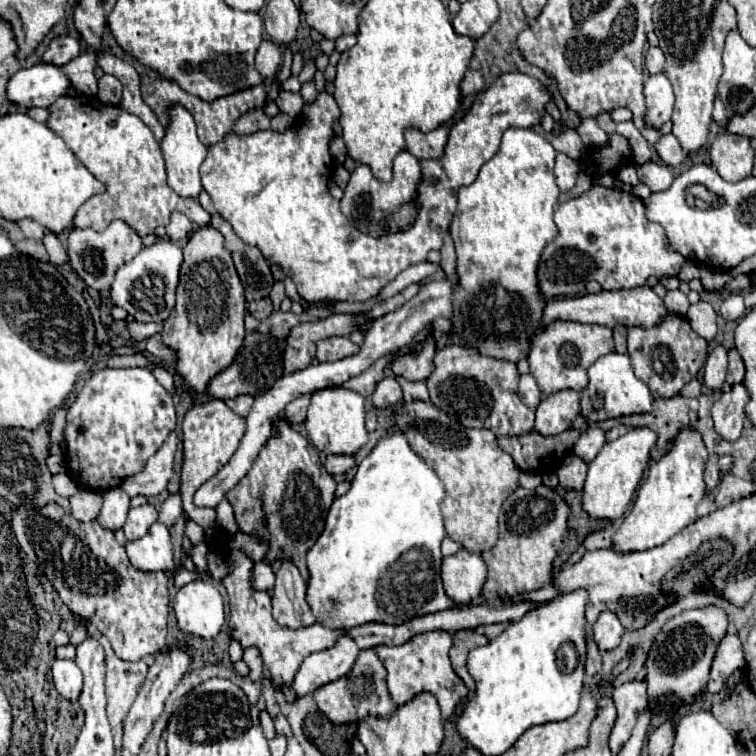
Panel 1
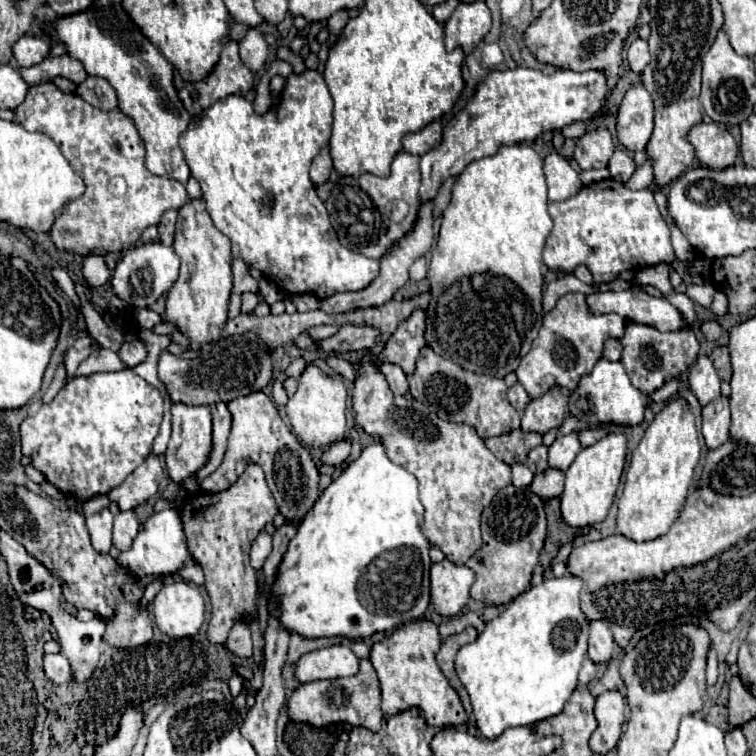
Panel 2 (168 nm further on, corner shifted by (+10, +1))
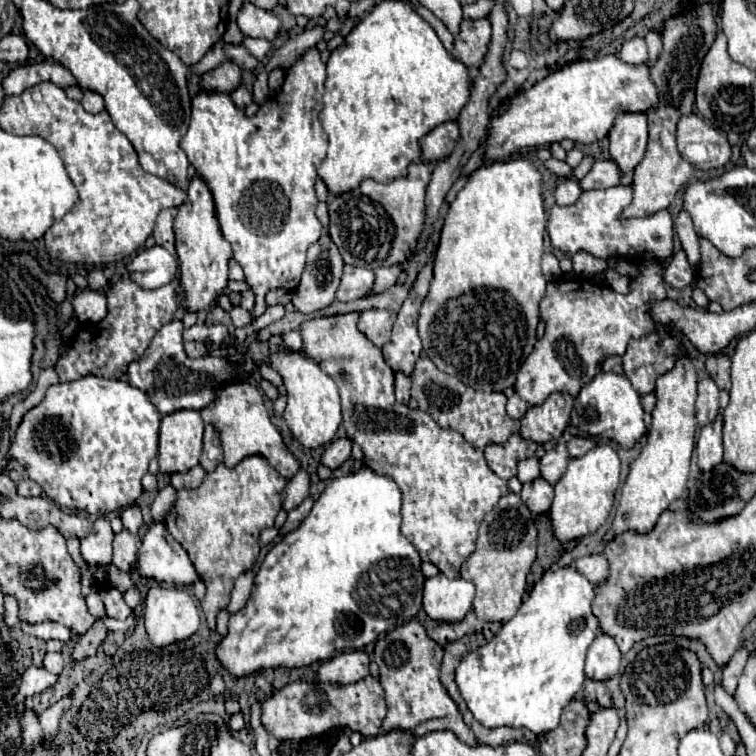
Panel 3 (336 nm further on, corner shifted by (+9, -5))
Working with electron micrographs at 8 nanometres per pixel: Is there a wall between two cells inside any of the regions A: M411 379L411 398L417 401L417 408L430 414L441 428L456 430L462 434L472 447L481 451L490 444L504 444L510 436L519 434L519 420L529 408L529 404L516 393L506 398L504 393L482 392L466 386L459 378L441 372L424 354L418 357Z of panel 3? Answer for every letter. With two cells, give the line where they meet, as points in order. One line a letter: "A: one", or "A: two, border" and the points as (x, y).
A: two, border (507, 398), (504, 409), (512, 418), (518, 421)

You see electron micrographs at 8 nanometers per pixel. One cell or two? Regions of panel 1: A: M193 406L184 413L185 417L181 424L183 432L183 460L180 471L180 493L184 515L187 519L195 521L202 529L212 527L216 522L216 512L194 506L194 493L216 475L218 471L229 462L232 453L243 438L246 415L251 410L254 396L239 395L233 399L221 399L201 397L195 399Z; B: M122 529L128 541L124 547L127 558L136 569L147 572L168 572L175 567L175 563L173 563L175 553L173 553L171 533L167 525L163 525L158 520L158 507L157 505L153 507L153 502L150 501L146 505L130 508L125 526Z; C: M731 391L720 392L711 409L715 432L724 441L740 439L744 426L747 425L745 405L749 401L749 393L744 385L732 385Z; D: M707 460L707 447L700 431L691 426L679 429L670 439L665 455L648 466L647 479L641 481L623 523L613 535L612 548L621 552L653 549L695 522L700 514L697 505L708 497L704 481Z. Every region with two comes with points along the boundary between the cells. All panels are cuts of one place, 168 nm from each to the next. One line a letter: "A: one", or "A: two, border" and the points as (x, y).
A: two, border (223, 402), (234, 412), (245, 418)
B: two, border (158, 520), (145, 534), (128, 541)
C: one
D: one

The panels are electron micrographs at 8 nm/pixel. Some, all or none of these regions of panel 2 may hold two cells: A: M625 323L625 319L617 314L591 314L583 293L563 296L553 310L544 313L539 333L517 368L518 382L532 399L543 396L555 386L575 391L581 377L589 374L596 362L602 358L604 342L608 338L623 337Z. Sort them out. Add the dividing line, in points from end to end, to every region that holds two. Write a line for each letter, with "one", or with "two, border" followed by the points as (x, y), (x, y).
A: one

